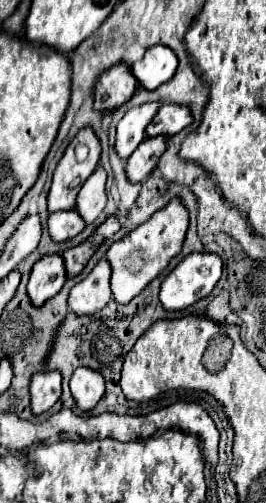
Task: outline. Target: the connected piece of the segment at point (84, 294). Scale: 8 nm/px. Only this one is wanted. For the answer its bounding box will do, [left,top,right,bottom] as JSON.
[68,259,110,315]

